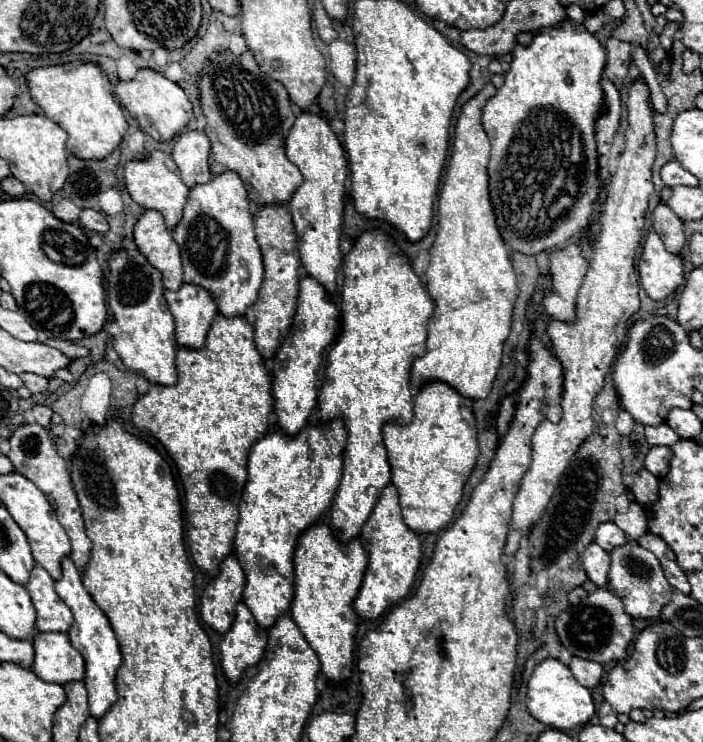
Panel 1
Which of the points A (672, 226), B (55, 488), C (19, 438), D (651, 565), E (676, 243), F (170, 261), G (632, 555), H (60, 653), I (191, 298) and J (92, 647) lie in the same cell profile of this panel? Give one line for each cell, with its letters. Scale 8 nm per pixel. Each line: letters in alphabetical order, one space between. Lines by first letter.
A E
B C
D G
F
H
I
J

